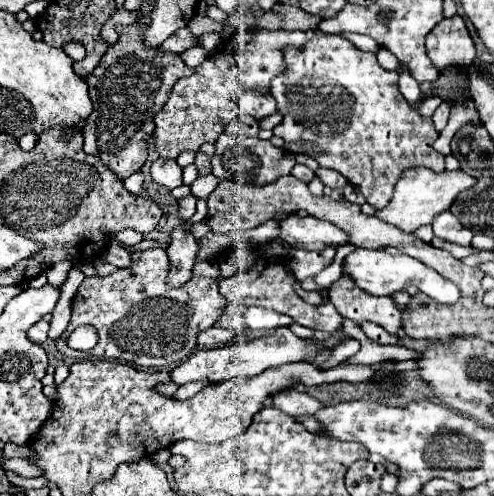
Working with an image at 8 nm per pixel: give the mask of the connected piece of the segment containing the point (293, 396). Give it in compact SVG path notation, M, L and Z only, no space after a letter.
M286 389L272 395L272 407L296 417L296 415L314 415L322 405L306 393L298 393L296 389Z

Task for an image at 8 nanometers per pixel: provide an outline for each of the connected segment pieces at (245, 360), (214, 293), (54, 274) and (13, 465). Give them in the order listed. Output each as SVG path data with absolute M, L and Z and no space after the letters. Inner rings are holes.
M288 327L276 329L270 337L264 339L254 339L254 341L244 341L244 343L232 343L226 347L218 347L218 349L204 349L204 351L196 351L192 357L188 357L184 363L180 363L178 367L172 369L172 379L176 385L184 385L190 381L226 381L226 379L234 379L234 377L254 377L260 375L262 371L270 369L270 367L278 367L284 363L296 363L302 361L306 357L314 357L322 351L324 347L320 343L310 343L306 339L296 337Z
M148 249L148 251L134 251L132 265L126 269L116 269L106 277L86 277L78 287L78 293L74 295L72 319L64 331L64 339L56 343L58 351L72 359L92 359L92 357L114 359L132 363L136 367L164 367L184 361L196 345L196 335L218 321L218 317L226 307L226 301L218 291L218 281L208 277L192 275L192 279L180 289L168 287L166 285L168 269L170 263L166 249ZM80 325L92 325L98 331L98 343L90 351L74 351L66 342L68 335Z
M64 261L64 263L58 263L58 265L50 267L50 269L46 269L48 284L54 285L54 287L62 287L66 283L66 279L68 279L70 269L72 269L70 261Z
M10 459L10 461L4 461L2 467L4 467L6 471L12 471L12 473L16 473L16 475L20 475L20 477L28 477L28 479L42 475L42 471L40 471L36 465L28 463L26 459Z

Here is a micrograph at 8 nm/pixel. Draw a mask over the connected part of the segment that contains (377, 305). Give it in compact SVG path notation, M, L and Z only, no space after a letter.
M344 275L328 291L330 303L338 309L344 319L354 321L356 325L372 321L394 335L402 329L400 309L390 297L376 297L364 293L362 289L356 289L356 285L352 285L350 277Z

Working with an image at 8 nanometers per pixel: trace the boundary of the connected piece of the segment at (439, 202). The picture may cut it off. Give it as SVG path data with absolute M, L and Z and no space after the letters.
M414 167L406 169L400 173L398 183L394 185L394 195L390 203L384 209L378 209L374 215L378 219L384 219L396 227L400 227L406 233L416 231L422 225L428 225L434 221L434 217L454 203L456 195L476 183L474 177L468 177L464 171L444 171L444 173L432 173L430 169L424 167Z

